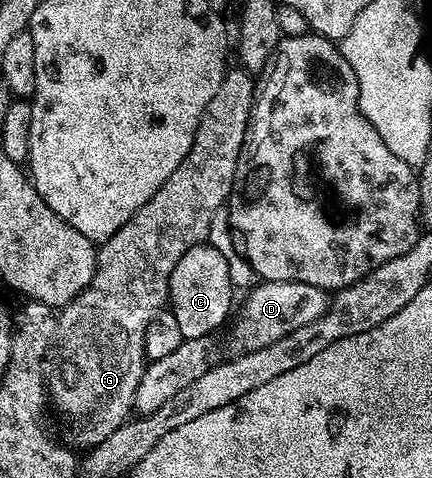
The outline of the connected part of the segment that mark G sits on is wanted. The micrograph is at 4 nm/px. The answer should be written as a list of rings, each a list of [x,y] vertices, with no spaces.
[[[235,66],[223,73],[221,86],[217,94],[209,98],[209,106],[203,111],[203,121],[197,126],[193,146],[189,154],[169,174],[169,178],[121,226],[108,240],[98,245],[95,258],[95,277],[91,284],[71,304],[66,304],[57,316],[57,335],[53,347],[45,361],[45,383],[50,407],[63,416],[67,432],[79,444],[94,446],[108,438],[115,430],[125,424],[132,415],[137,394],[137,382],[145,367],[143,343],[145,330],[149,322],[164,311],[169,300],[169,278],[173,266],[181,262],[181,254],[193,246],[204,243],[211,232],[211,223],[215,215],[221,212],[231,196],[231,187],[237,174],[237,162],[247,141],[247,124],[250,122],[251,110],[255,105],[257,80],[252,73]]]

